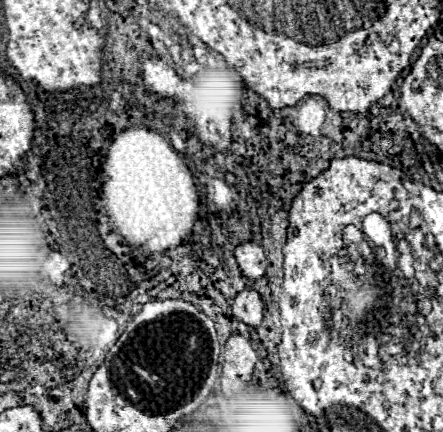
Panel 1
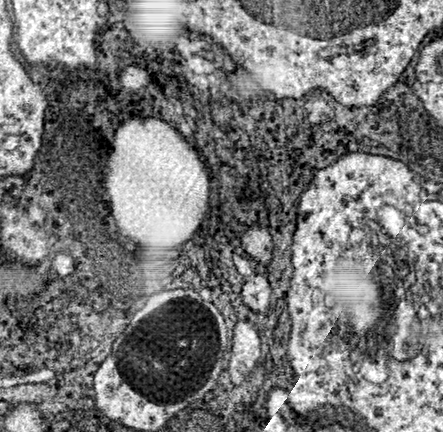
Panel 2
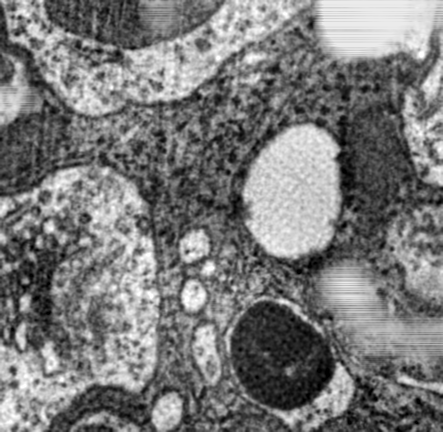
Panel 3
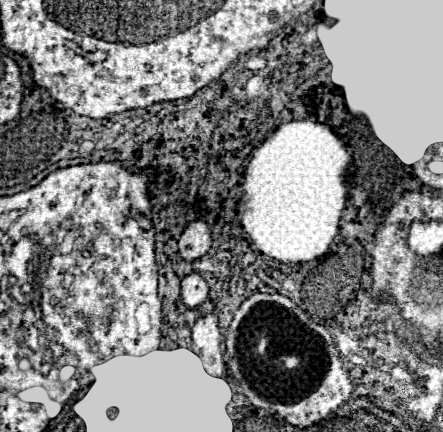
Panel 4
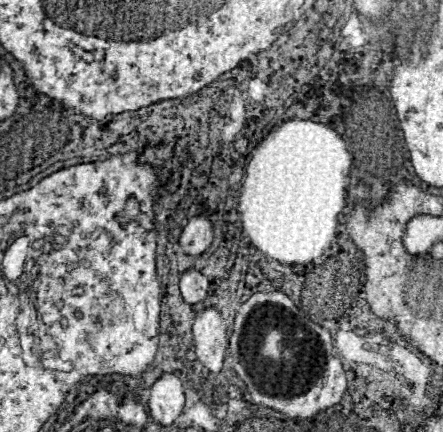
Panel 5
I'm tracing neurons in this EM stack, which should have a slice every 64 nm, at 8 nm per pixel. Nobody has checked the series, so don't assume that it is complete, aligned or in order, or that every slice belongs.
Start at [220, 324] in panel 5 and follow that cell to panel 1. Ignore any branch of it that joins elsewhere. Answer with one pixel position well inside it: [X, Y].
[239, 358]

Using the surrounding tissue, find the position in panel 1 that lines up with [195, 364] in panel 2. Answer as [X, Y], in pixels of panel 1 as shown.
[187, 372]

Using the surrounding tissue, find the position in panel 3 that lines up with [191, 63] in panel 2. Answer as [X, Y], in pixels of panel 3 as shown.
[259, 71]

